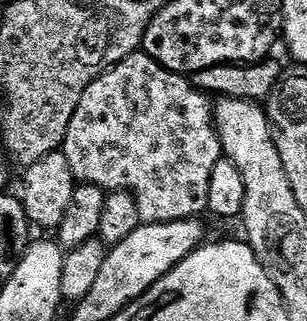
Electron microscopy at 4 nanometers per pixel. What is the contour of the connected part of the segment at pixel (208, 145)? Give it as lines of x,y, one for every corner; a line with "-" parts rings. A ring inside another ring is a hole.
143,52
127,56
117,66
106,69
101,77
90,84
87,92
83,92
83,100
79,100
79,107
75,110
75,115
72,116
71,124
67,128
63,153
67,156
67,162
71,165
72,174
78,183
97,186
106,192
127,190
132,194
133,199
137,201
137,215
145,224
150,222
167,224
175,220
201,218
209,208
207,192
211,189
211,171
214,170
215,164
219,164
223,156
221,140
217,135
215,106
210,95
204,90
197,89
186,75
176,74
163,68
158,62
151,60
151,56

